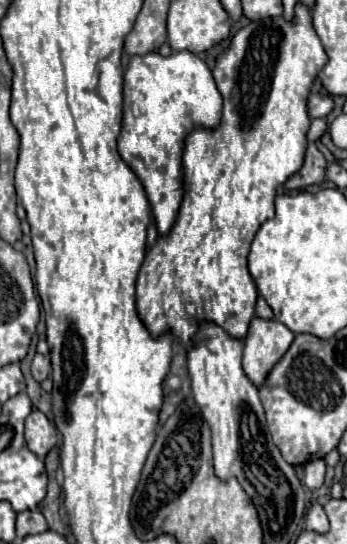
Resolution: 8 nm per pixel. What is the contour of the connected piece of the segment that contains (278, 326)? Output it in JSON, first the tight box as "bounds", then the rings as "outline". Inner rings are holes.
{"bounds":[242,316,294,384],"outline":[[[254,316],[244,338],[244,358],[242,368],[246,376],[256,384],[264,384],[264,376],[268,376],[268,368],[284,356],[288,344],[292,344],[294,332],[290,332],[276,318],[264,320]]]}

